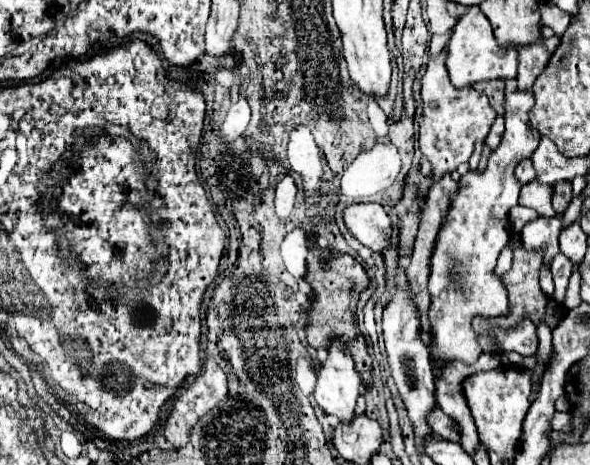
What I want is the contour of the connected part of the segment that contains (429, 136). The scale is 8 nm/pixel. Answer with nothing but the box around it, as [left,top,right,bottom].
[419,47,497,197]

